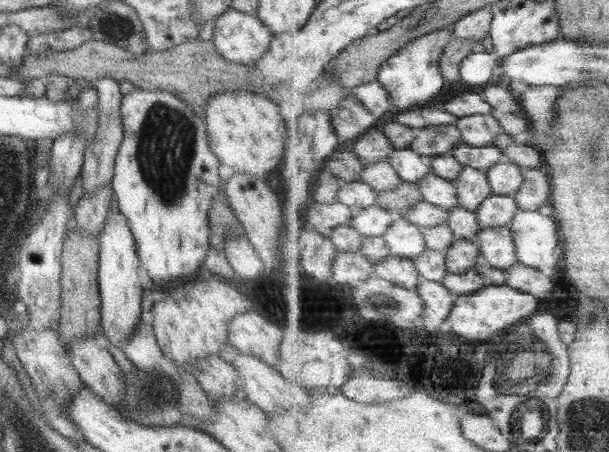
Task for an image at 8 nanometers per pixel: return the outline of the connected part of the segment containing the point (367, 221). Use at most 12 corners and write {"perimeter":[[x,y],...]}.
{"perimeter":[[376,204],[358,208],[349,226],[367,237],[382,237],[396,214]]}

